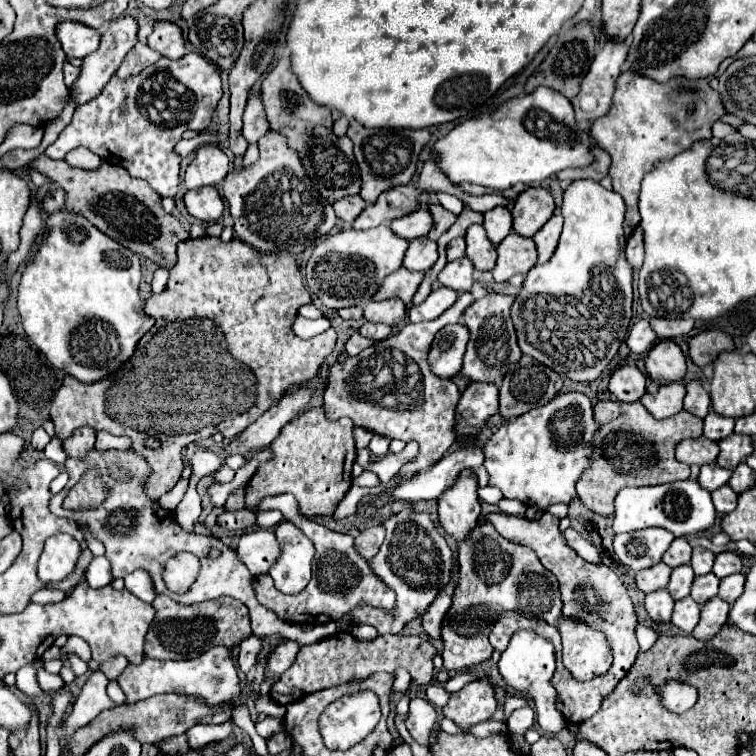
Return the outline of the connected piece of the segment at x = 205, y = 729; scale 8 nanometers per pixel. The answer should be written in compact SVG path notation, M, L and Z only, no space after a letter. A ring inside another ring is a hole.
M226 722L222 726L194 726L186 732L188 736L188 746L192 750L198 750L210 742L216 742L216 740L222 740L226 736L232 734L232 722Z

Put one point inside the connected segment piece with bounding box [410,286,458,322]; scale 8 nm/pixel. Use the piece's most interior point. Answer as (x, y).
(440, 300)

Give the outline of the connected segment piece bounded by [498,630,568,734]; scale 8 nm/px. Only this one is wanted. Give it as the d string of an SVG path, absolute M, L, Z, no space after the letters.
M518 630L512 634L510 644L502 652L502 658L498 662L498 670L500 670L504 684L526 694L534 702L536 720L546 734L554 734L568 724L566 718L556 710L556 690L552 686L552 676L556 670L554 660L556 660L554 658L554 646L548 638L536 634L534 630Z

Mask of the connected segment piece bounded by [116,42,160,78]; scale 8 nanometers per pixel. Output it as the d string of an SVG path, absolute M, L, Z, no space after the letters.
M138 42L138 44L126 54L126 58L124 58L124 62L120 64L120 68L118 68L116 74L118 74L120 78L126 78L126 76L130 76L130 74L138 74L138 72L144 70L146 66L154 64L158 58L160 58L158 52L154 52L148 44Z

